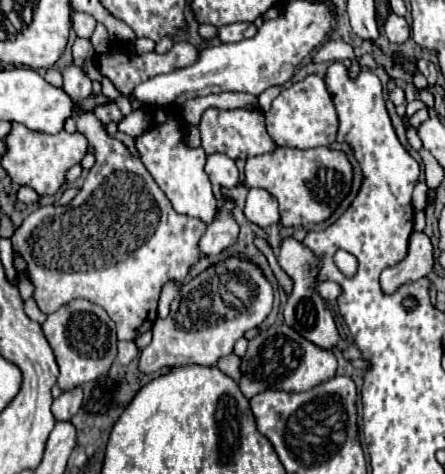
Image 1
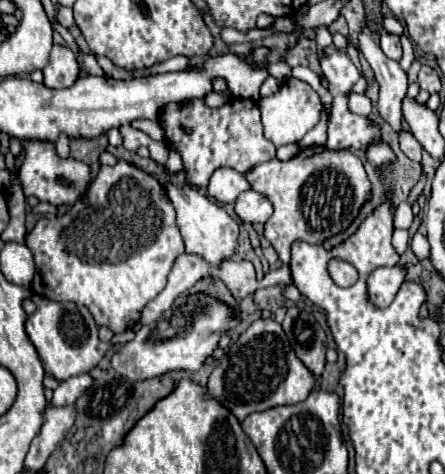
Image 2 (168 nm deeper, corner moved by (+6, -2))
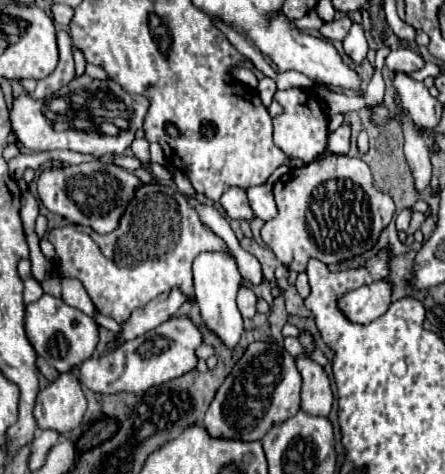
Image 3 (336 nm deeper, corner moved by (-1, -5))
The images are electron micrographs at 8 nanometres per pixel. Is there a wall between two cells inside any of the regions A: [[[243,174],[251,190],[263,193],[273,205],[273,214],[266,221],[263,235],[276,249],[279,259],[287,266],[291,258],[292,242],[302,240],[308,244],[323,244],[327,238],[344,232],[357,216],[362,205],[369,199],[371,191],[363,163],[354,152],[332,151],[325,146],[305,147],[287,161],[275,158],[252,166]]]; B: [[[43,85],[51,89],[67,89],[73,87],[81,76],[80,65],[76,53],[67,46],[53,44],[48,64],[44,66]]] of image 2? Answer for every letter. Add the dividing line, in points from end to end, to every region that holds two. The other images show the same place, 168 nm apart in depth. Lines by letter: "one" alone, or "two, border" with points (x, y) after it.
A: one
B: one

